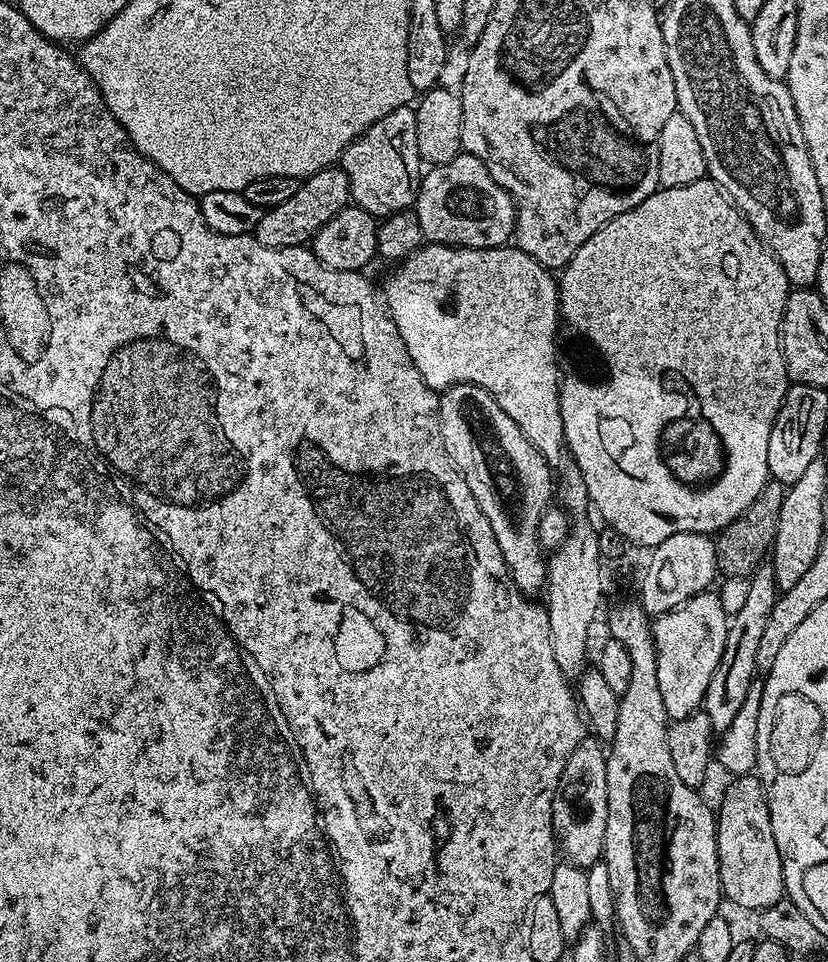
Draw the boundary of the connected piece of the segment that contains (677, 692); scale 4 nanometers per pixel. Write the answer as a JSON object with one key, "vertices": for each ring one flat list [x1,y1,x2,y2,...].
{"vertices":[[712,590,699,592,682,606,655,617,652,637,658,658,658,690,662,690,669,721,701,711,706,686,710,686,710,678,718,670,722,646,726,646,729,619,726,610,722,610,719,595]]}

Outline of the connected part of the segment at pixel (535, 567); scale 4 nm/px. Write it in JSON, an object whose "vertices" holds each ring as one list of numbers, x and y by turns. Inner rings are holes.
{"vertices":[[452,384,439,393,439,398,442,446,446,446,446,454,464,476,482,514,486,514,512,581,521,592,532,588,532,584,544,588,545,583,540,581,540,564,536,564,536,560,524,560,524,552,516,548,516,536,512,536,512,528,508,528,510,512,504,509,504,500,500,497,502,477,495,473,495,463,490,462,494,457,492,448,500,448,500,436,508,436,508,432,512,432,512,440,520,440,523,434,518,430,518,422,514,422,514,418,510,418,510,414,494,402,492,395,477,384]]}

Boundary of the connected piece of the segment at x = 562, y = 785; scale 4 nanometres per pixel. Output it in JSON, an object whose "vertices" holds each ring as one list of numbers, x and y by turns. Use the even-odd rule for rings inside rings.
{"vertices":[[588,734,582,742,578,742,578,746,574,746,574,750,570,754,570,758,566,758,566,766,562,766,562,778,556,787,556,797,552,803,552,830,556,838,559,851,562,853,563,859,569,864,578,866,582,869,589,869,593,864,601,863,604,854,604,843,606,842,606,814,608,813,608,791,606,790,606,762,608,761,606,755,606,748,601,741,597,740,595,736]]}

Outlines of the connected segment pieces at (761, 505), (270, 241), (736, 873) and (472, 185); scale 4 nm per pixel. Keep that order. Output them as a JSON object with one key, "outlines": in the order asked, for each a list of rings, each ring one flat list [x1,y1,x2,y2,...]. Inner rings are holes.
{"outlines":[[[769,479,768,483,762,486,758,498,750,502,748,509,715,537,716,570,721,577,730,580,751,577,752,573,769,559,778,530,778,514,782,511,785,491,786,485]],[[323,168,301,183,298,194,286,198,282,206,269,208,261,215,254,233,255,238,262,242,262,246,271,248,298,248,307,245,318,234,318,230,322,230,322,226,326,226,326,222,334,218,334,214,349,207,349,204,350,186,343,168]],[[740,774,728,784,716,818,716,845,720,863,720,890,740,908,763,910,785,899,784,867,770,826,764,786,755,774]],[[461,154,450,162,429,167,420,181,414,211,425,237,437,244,451,244,458,248,503,248,513,239,516,230,516,204,478,158]]]}

